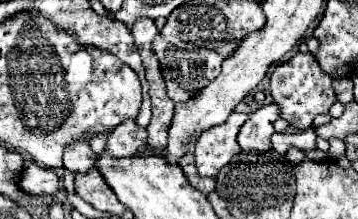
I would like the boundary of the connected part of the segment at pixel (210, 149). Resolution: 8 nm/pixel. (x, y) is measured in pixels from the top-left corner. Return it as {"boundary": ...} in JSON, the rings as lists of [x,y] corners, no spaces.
{"boundary":[[[233,111],[225,123],[201,133],[201,137],[195,143],[195,161],[201,177],[217,177],[219,169],[241,151],[237,143],[237,133],[245,121],[245,113]]]}

